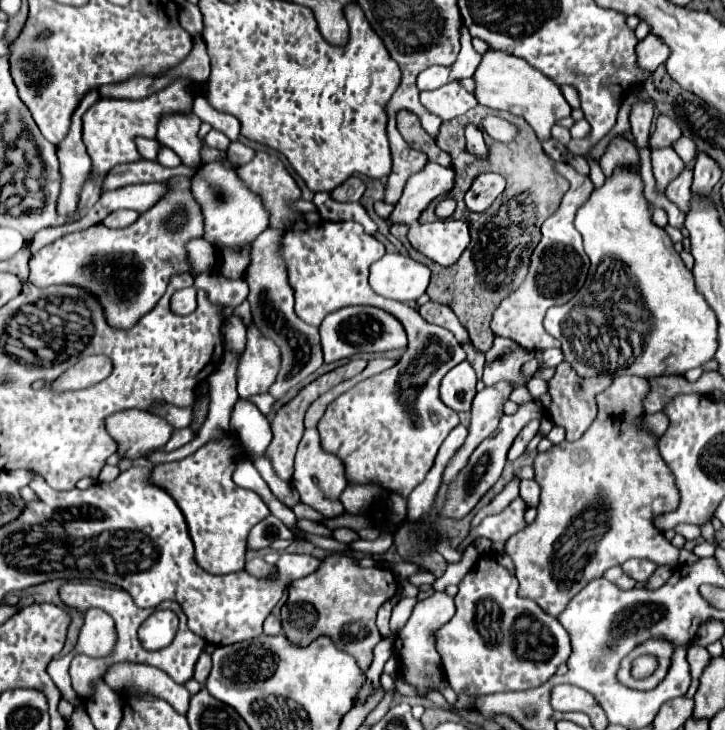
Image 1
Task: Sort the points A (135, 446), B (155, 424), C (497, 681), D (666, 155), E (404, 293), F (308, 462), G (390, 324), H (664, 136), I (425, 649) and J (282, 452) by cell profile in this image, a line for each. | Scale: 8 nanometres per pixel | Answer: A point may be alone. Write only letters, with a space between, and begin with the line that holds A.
A B
C
D
E
F
G
H
I
J

